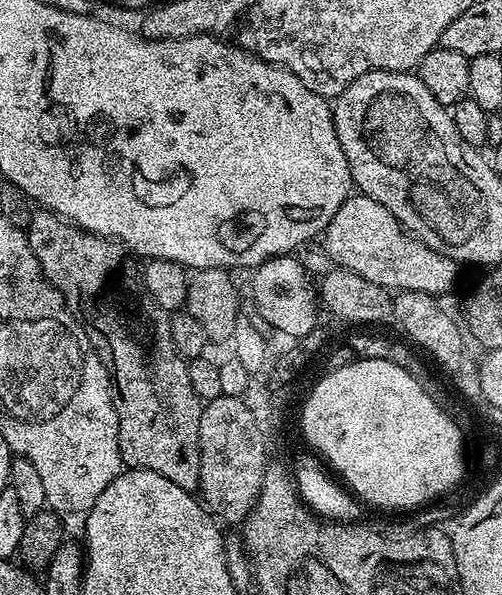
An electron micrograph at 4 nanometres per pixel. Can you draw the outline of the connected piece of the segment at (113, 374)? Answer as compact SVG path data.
M48 210L32 213L27 235L43 274L55 285L65 305L81 321L93 349L109 372L113 405L119 418L119 454L122 465L126 469L142 468L163 474L163 478L175 482L175 486L196 493L201 487L199 422L203 401L191 386L185 357L179 354L179 350L175 350L175 342L171 342L170 313L149 297L140 279L125 280L125 264L121 259L127 256L127 252L118 241L107 236L96 236L94 232L78 228L65 217Z

